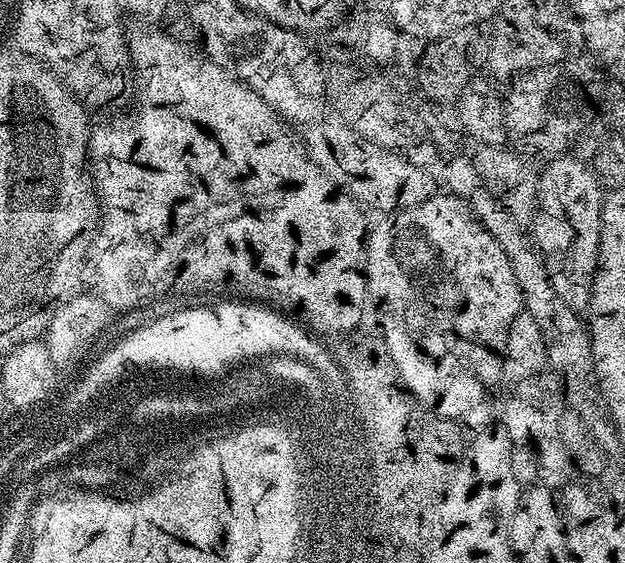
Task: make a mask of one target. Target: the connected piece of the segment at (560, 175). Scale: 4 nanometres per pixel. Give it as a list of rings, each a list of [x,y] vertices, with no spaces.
[[[565,154],[547,161],[548,164],[538,176],[536,190],[536,211],[531,221],[530,236],[536,250],[544,260],[546,274],[550,274],[550,282],[554,282],[554,290],[558,290],[558,298],[566,302],[574,311],[583,313],[588,307],[594,286],[594,274],[598,266],[598,246],[602,234],[602,206],[606,195],[600,186],[600,179],[585,161],[579,160],[575,154]]]

